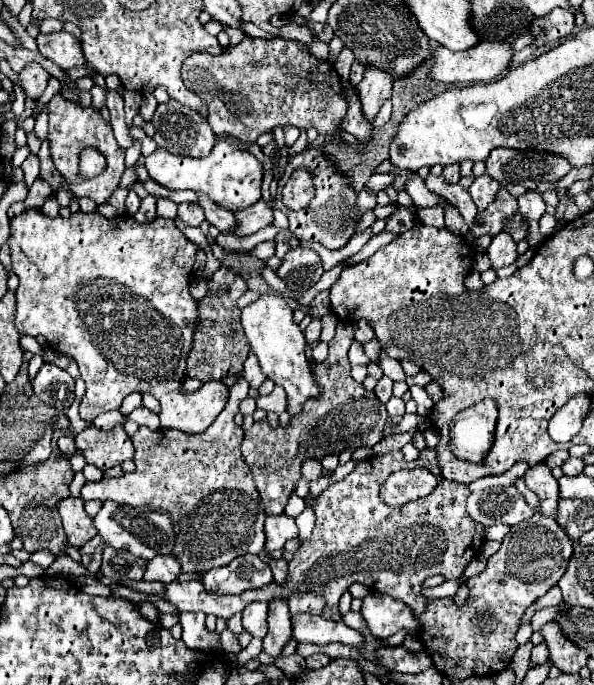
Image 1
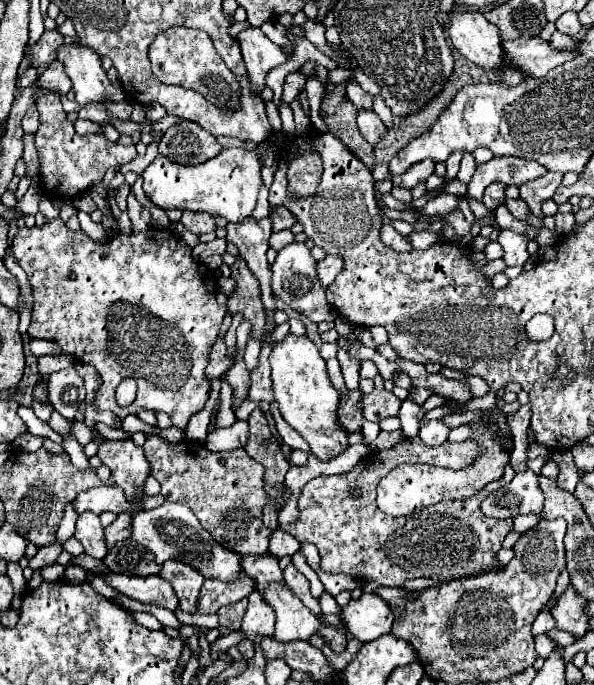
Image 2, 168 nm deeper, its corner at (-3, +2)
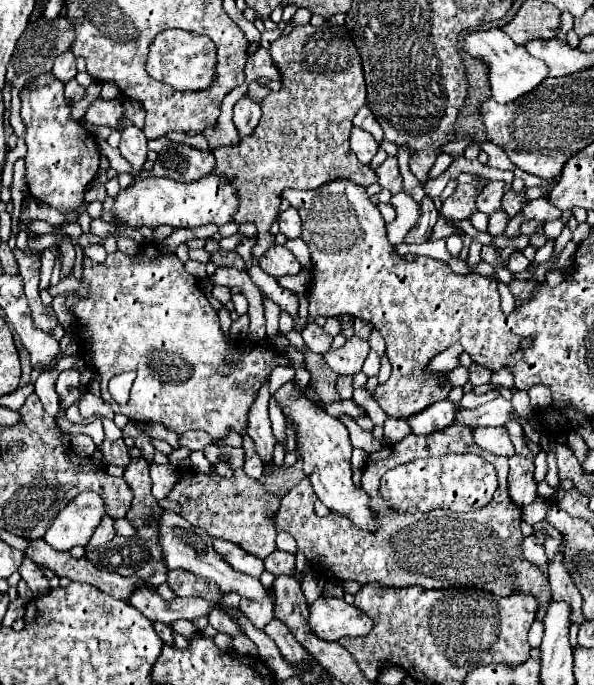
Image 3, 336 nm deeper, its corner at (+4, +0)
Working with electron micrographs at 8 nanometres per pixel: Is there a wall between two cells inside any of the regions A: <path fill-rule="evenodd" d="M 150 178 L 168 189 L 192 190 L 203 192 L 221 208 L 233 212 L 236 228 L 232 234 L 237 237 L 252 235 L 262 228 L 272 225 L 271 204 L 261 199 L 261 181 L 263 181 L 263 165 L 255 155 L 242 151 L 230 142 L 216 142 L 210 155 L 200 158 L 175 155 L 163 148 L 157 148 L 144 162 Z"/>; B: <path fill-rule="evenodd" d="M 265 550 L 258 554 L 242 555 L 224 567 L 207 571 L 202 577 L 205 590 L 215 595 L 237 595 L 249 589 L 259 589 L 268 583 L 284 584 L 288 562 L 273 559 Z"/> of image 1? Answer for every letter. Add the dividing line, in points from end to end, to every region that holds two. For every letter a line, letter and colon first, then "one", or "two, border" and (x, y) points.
A: two, border (261, 199), (248, 207), (233, 212)
B: two, border (258, 554), (269, 567), (274, 581)

